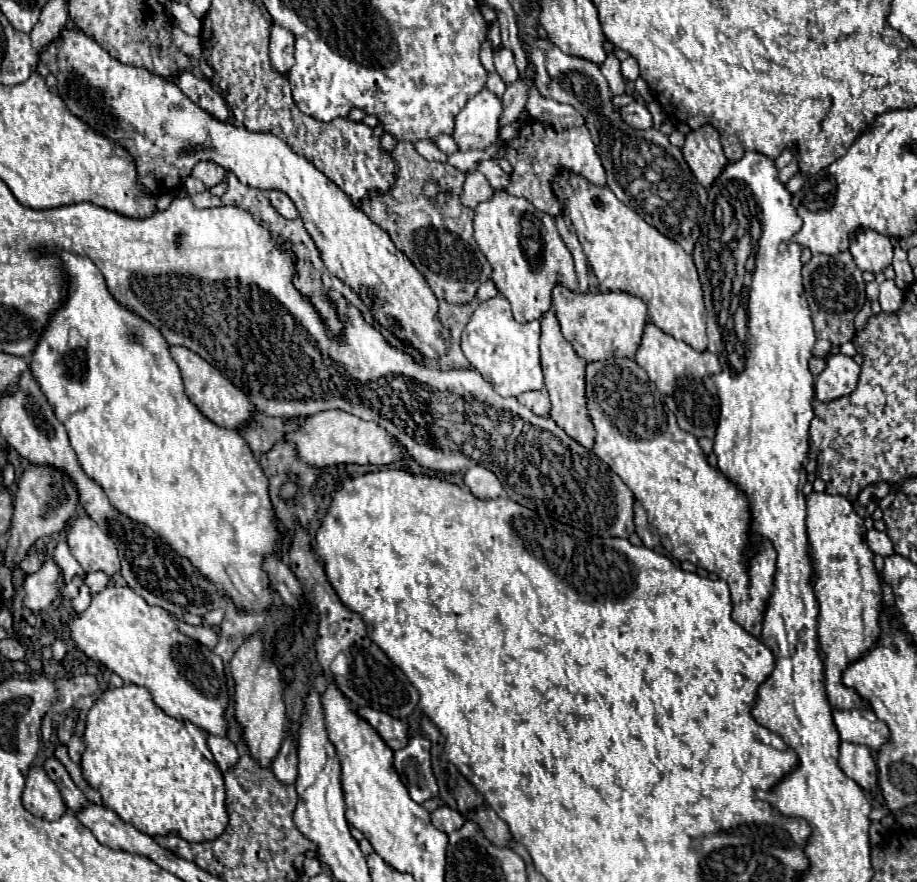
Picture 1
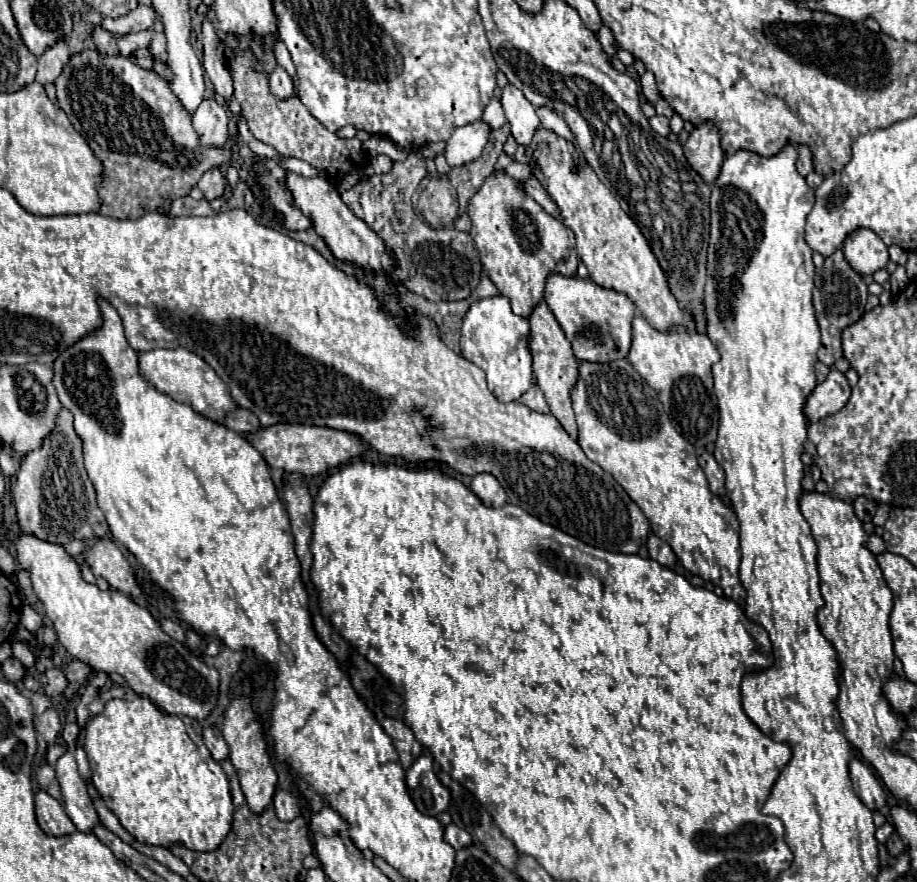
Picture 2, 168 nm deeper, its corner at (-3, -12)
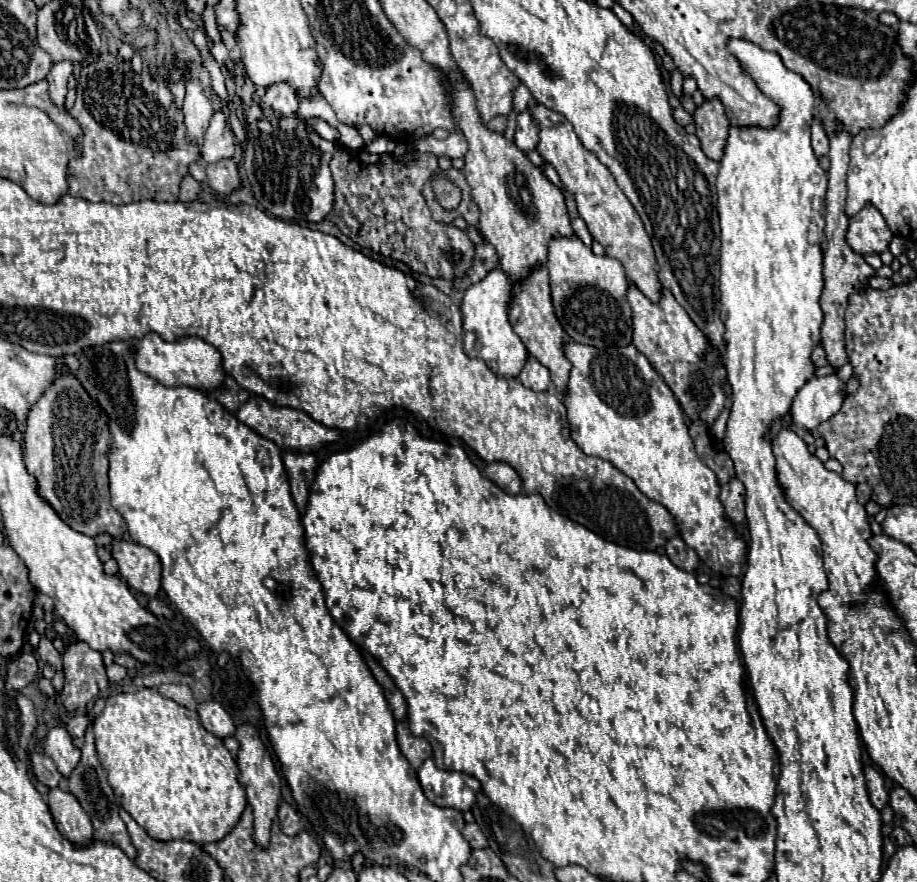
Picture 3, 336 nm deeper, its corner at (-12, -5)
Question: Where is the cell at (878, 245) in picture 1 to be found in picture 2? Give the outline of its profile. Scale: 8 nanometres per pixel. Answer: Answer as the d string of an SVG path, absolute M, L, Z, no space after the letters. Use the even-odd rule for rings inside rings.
M871 229L853 231L843 243L843 255L859 275L873 275L889 263L887 245Z

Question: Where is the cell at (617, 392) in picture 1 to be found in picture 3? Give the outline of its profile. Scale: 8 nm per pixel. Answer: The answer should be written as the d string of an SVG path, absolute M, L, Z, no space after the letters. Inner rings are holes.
M566 340L564 354L572 364L564 394L566 418L572 440L584 450L584 454L608 460L620 472L630 476L650 500L666 506L678 524L682 540L698 552L704 564L708 564L718 574L740 576L746 544L736 534L736 528L726 520L724 506L718 500L720 486L716 482L714 472L700 462L694 450L680 404L676 402L672 390L666 386L660 374L654 370L654 366L648 362L648 358L640 354L634 346L600 350L590 348L586 344L578 344L574 340Z

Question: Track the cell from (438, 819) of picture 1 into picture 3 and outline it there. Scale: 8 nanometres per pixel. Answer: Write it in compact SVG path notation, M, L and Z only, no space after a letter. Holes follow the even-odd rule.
M466 824L466 828L462 830L462 836L464 836L464 840L466 840L472 848L486 848L486 846L488 846L488 840L486 840L486 836L480 832L478 824Z

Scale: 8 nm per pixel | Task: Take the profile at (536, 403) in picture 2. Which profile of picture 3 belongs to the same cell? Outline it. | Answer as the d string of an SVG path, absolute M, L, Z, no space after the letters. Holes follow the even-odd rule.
M532 356L526 358L526 364L520 372L520 380L526 388L534 390L534 392L542 392L550 388L550 372L546 366L542 366L538 360L534 360Z

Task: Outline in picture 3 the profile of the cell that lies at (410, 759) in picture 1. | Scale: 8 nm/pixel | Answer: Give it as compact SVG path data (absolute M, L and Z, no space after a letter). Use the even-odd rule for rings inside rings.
M432 758L422 764L422 768L418 770L418 778L430 802L434 802L436 806L450 806L462 812L474 806L476 794L480 792L480 782L474 776L438 770Z

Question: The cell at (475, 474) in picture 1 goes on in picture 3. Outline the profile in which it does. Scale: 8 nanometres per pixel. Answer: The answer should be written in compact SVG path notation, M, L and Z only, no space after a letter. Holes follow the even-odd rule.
M490 462L490 464L486 464L484 472L504 492L508 492L508 494L520 494L522 492L522 480L514 472L514 468L510 468L510 464L506 464L506 462Z

